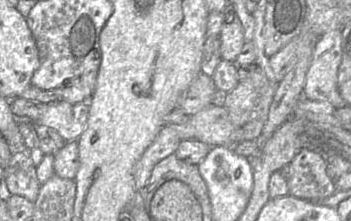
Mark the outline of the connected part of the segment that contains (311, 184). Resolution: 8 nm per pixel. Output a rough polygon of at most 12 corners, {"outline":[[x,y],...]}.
{"outline":[[318,153],[288,165],[288,195],[317,202],[335,194]]}

